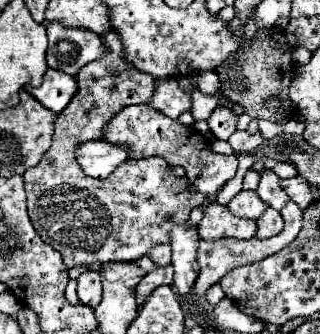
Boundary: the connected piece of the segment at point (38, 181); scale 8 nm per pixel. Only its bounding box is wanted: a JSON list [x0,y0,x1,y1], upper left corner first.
[23,30,207,268]

